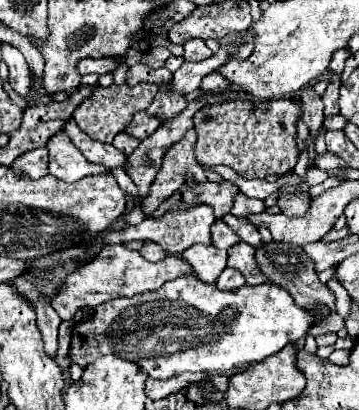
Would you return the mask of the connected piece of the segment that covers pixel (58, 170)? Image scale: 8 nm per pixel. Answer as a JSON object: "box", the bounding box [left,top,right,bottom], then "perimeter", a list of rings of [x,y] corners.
{"box":[47,132,107,182],"perimeter":[[[65,132],[53,134],[47,142],[47,150],[51,154],[49,174],[53,174],[59,180],[77,182],[83,176],[107,172],[107,170],[103,170],[103,166],[95,166],[95,164],[87,162],[87,158],[83,158],[83,154],[79,154],[79,150],[71,142],[71,138],[67,138]]]}

